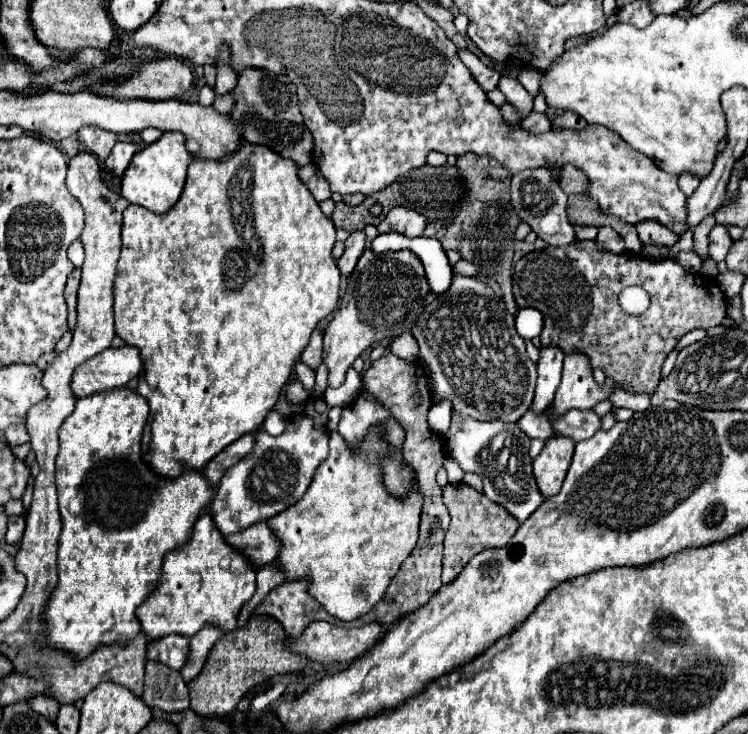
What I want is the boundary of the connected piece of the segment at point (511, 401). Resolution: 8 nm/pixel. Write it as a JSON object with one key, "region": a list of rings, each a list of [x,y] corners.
{"region":[[[454,274],[452,286],[434,298],[432,304],[416,318],[412,326],[412,336],[420,346],[420,362],[430,378],[430,392],[436,400],[450,398],[454,402],[452,410],[458,414],[468,414],[476,420],[502,420],[518,422],[532,404],[536,386],[536,364],[528,358],[524,338],[516,332],[514,316],[506,310],[504,300],[494,294],[494,290],[470,276]]]}

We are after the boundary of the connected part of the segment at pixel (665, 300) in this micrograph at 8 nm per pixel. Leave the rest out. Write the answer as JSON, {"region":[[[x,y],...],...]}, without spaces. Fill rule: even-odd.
{"region":[[[576,242],[560,248],[544,248],[524,256],[514,268],[514,300],[518,308],[536,308],[544,316],[540,334],[542,346],[556,344],[564,354],[580,352],[588,356],[590,368],[600,368],[616,384],[632,394],[652,394],[660,382],[660,372],[666,356],[676,348],[678,340],[696,328],[708,330],[720,326],[726,318],[726,298],[718,284],[706,276],[684,270],[674,260],[648,260],[632,254],[610,254],[596,246],[596,242]],[[626,286],[644,286],[650,296],[650,306],[642,316],[626,314],[618,304],[618,294]]]}

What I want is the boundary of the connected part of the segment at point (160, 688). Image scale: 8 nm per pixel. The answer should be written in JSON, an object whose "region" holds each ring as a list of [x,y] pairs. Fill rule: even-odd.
{"region":[[[146,662],[146,688],[142,698],[150,708],[160,708],[164,712],[184,712],[190,704],[188,686],[180,672],[168,666],[162,670],[160,662]]]}

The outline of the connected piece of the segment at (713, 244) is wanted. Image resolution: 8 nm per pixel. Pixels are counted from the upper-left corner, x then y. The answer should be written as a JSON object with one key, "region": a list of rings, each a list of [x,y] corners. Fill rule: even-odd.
{"region":[[[716,224],[710,232],[710,258],[716,260],[716,262],[722,262],[728,254],[728,250],[732,248],[732,238],[726,230],[726,226],[720,226]]]}

